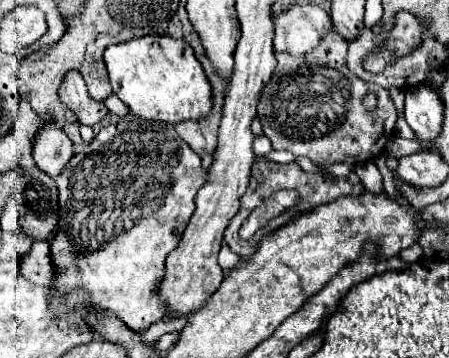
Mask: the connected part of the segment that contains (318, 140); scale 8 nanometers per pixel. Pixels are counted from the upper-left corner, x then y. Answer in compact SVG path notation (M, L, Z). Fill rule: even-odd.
M331 30L331 34L327 34L319 48L311 54L279 54L279 64L273 72L273 78L259 100L259 120L275 150L307 156L319 166L335 162L347 162L353 166L355 162L367 162L383 154L387 142L395 136L395 104L385 88L379 84L363 82L351 74L351 70L347 70L345 56L347 42L343 42L335 30ZM369 92L377 94L375 110L367 110L363 104L363 98Z

